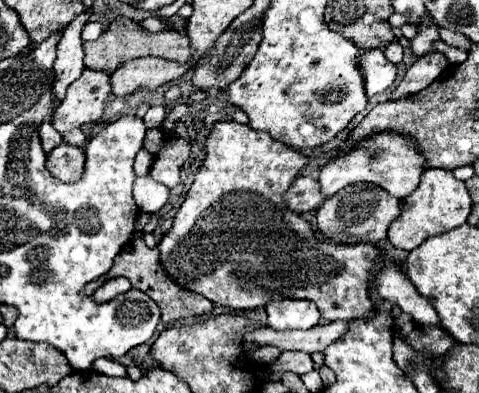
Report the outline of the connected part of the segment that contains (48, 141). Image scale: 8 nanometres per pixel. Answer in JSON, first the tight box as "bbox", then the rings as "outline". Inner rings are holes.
{"bbox":[39,116,61,154],"outline":[[[51,116],[39,126],[39,138],[41,138],[41,146],[45,154],[61,144],[61,134],[51,128]]]}

